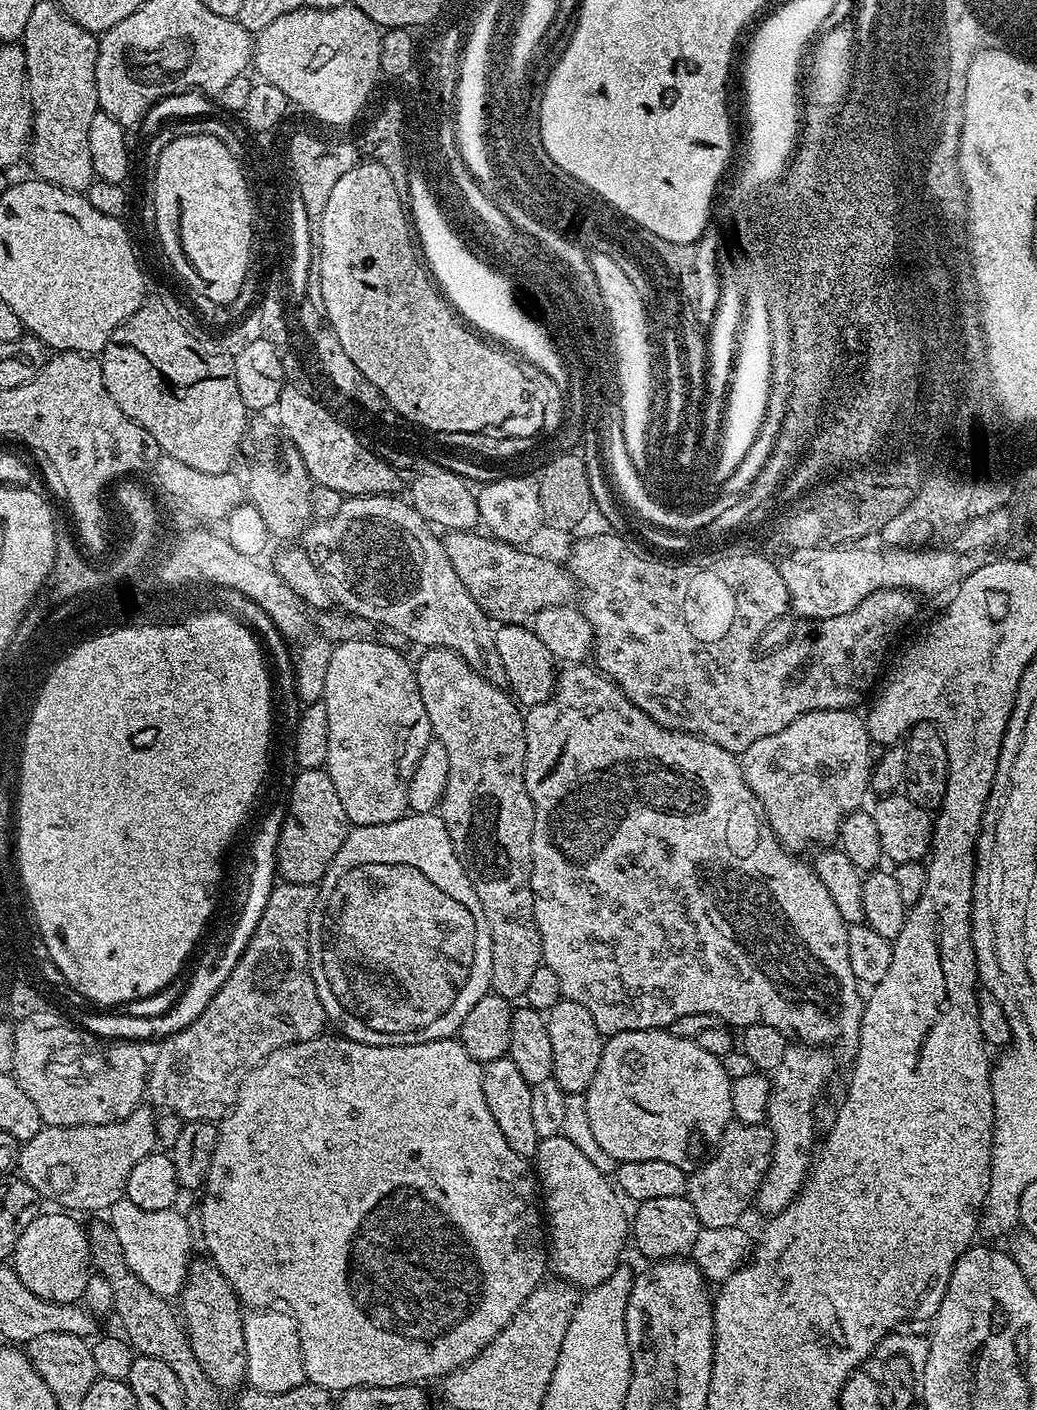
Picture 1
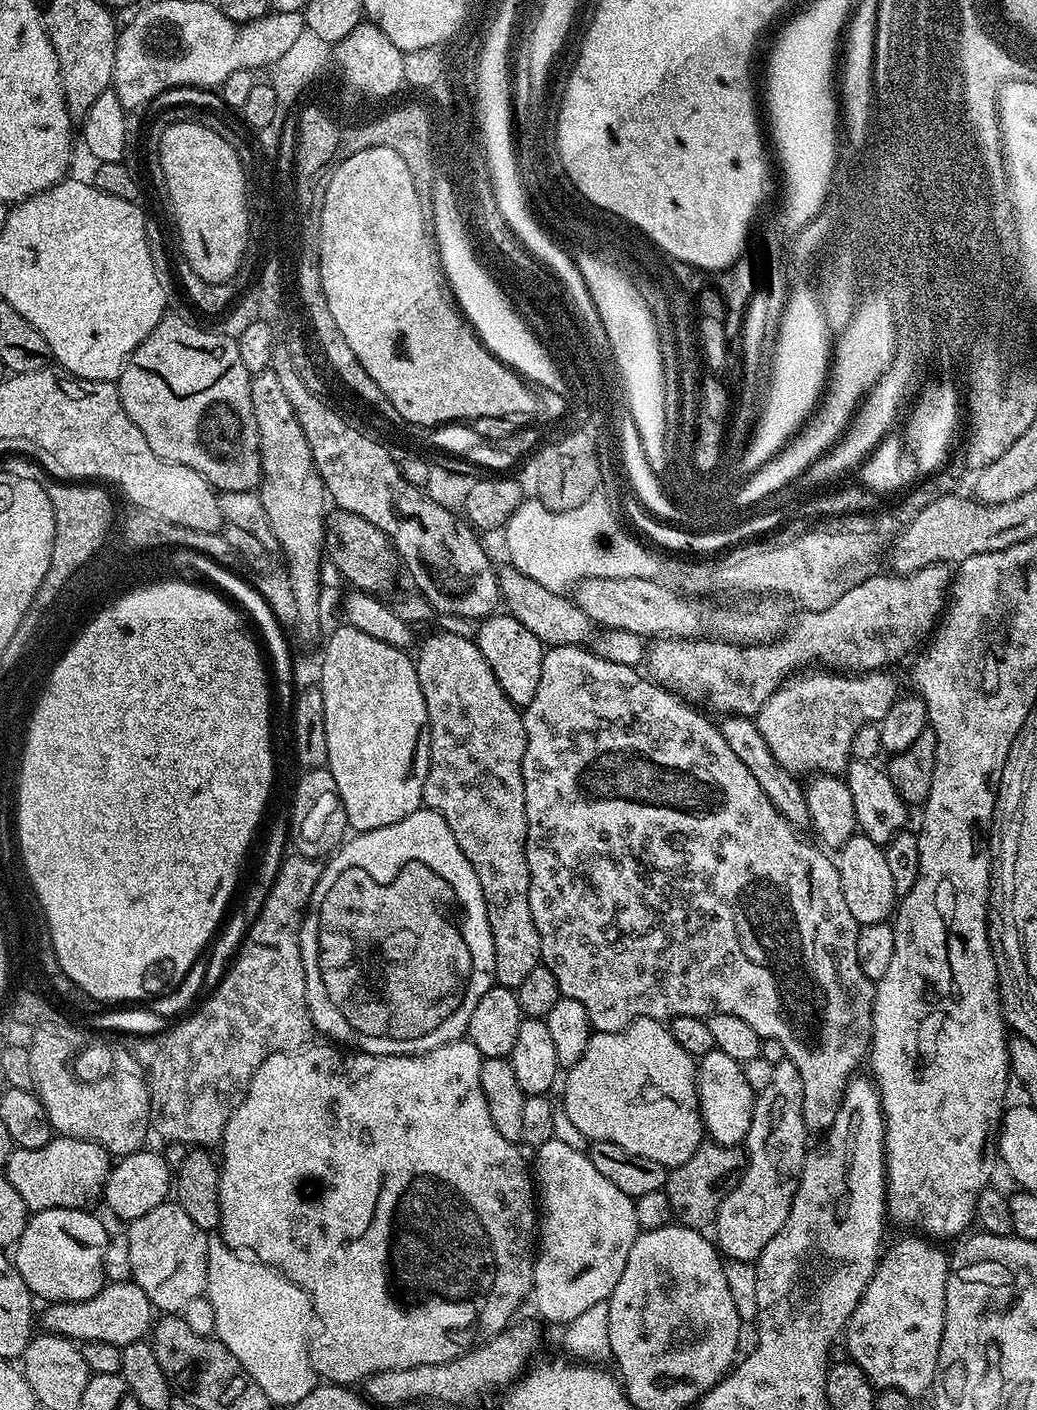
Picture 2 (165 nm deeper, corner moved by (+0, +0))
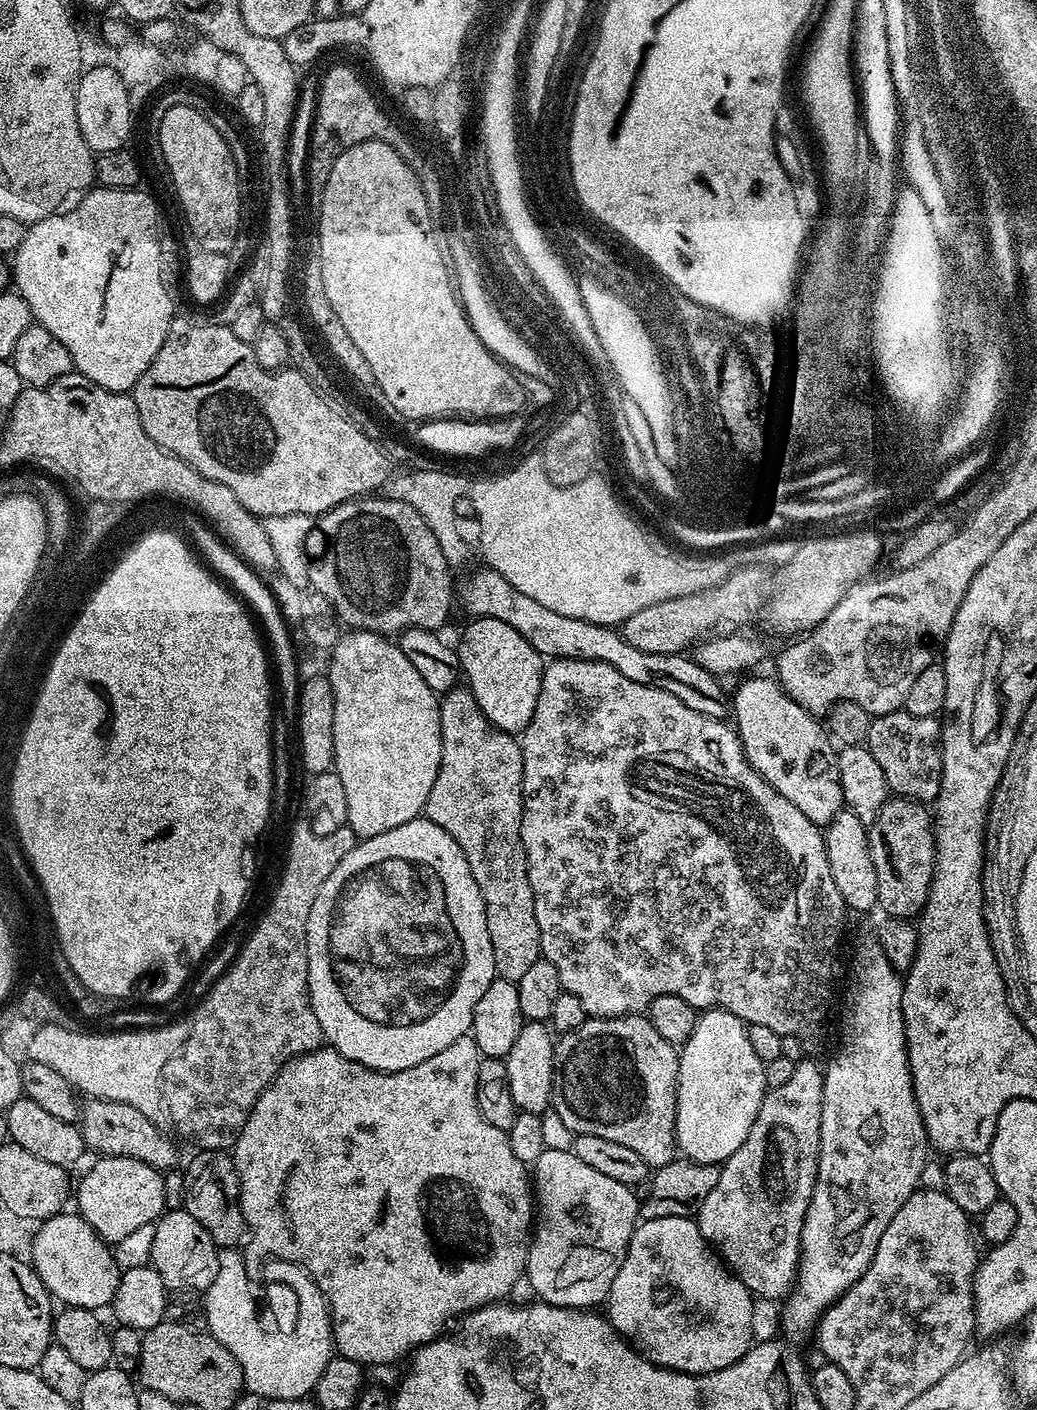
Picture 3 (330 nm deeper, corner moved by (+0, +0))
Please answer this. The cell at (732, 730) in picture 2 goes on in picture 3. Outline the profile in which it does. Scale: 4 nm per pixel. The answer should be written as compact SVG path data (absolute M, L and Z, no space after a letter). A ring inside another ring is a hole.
M484 566L481 569L481 572L474 573L461 588L460 585L458 588L459 603L460 600L464 603L469 617L489 616L498 618L498 622L506 622L506 626L514 626L514 630L518 630L518 634L522 634L522 638L526 638L526 642L530 642L530 646L534 646L534 650L538 650L538 654L542 657L553 660L597 660L606 666L614 666L618 674L631 678L633 682L642 682L642 686L654 686L674 694L674 698L678 698L678 702L686 702L690 710L704 712L716 720L724 720L729 715L730 708L726 703L726 692L724 696L724 688L720 685L721 681L714 673L699 665L691 655L678 652L646 654L646 650L638 650L630 646L630 642L626 642L626 638L615 627L586 622L582 618L566 618L566 614L557 614L554 610L534 602L534 598L522 594L522 590L510 586L510 582L506 582L506 578L502 578L502 574L498 574L493 568Z

